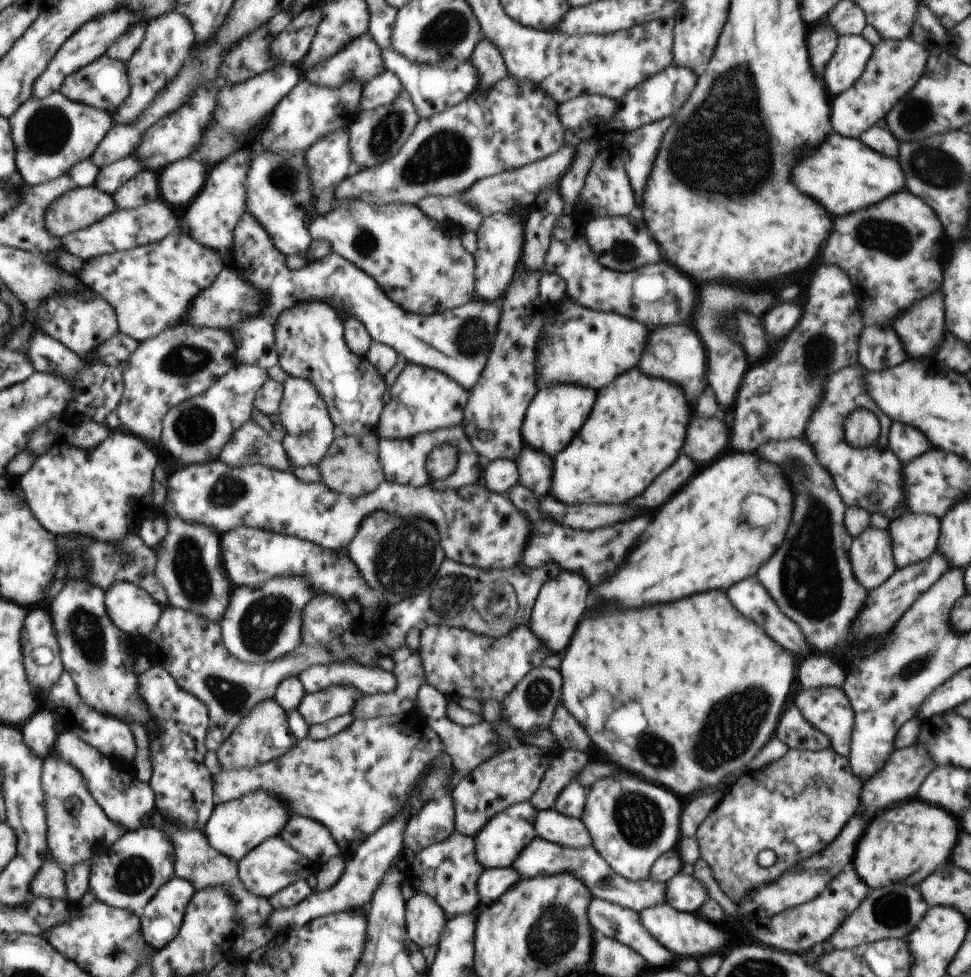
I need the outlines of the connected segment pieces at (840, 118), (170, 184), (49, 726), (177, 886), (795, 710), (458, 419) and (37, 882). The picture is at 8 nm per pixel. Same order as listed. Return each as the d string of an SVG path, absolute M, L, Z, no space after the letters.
M883 39L873 50L872 56L852 88L832 100L832 128L838 134L858 136L864 130L886 118L887 112L918 82L926 72L929 51L912 39Z
M192 158L177 160L157 172L160 198L171 206L192 204L207 182L204 163Z
M42 705L35 714L27 720L26 726L22 726L23 736L26 736L26 742L32 752L42 760L48 756L57 741L56 720L54 720L52 710Z
M175 877L147 904L142 914L142 936L158 952L182 930L187 908L194 898L194 885Z
M796 705L780 715L777 726L776 738L787 744L790 749L817 751L830 748L828 737L814 728Z
M415 362L402 369L396 382L390 388L391 401L383 408L379 418L380 438L407 439L423 432L444 427L452 428L462 422L462 410L470 398L461 384L442 371L417 365Z
M48 861L44 863L40 872L32 880L30 890L37 897L68 902L64 868L56 862Z

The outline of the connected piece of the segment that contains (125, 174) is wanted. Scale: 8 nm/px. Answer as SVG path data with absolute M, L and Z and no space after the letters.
M135 154L117 160L115 163L102 167L93 184L100 192L108 193L111 197L127 180L147 170L140 157Z

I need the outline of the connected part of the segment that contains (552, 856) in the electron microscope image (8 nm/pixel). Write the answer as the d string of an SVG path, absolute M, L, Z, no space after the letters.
M536 836L536 838L532 839L531 842L523 848L522 852L510 867L516 870L516 872L520 872L522 878L528 879L538 875L574 873L577 879L582 880L588 887L593 897L619 904L639 914L642 914L644 909L662 904L666 901L666 883L653 881L652 879L632 882L616 874L592 845L575 849L572 847L563 847Z

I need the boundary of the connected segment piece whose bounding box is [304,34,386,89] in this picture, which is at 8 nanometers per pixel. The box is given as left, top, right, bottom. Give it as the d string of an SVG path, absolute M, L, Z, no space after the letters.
M368 34L354 37L339 53L318 61L304 76L315 85L340 88L350 81L360 81L364 88L373 78L386 71L381 48Z

